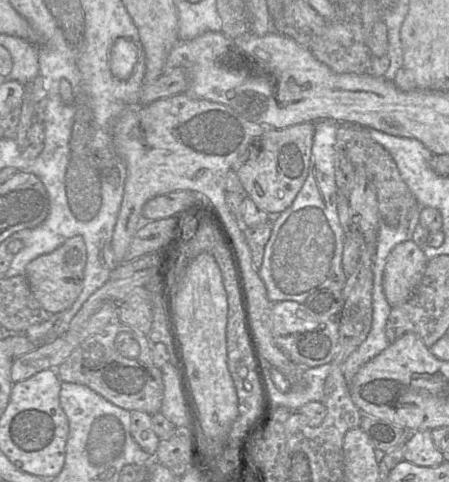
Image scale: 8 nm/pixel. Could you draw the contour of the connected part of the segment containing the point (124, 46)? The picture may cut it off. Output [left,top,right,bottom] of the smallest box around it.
[110,38,143,80]

